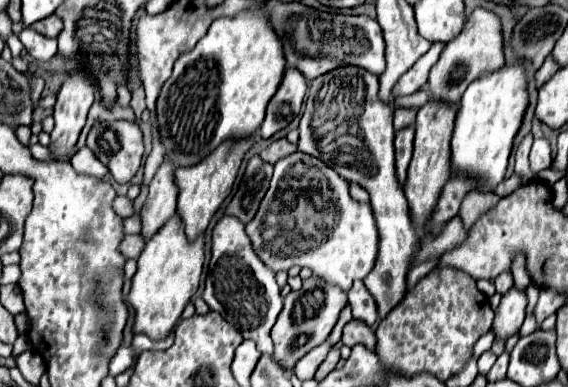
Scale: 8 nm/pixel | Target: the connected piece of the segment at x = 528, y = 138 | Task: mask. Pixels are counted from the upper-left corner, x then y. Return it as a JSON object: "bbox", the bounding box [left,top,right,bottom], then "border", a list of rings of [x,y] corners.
{"bbox":[516,132,536,184],"border":[[[532,132],[526,134],[516,150],[516,172],[522,176],[522,184],[534,180],[536,176],[530,172],[528,168],[528,152],[530,152],[530,146],[532,146]]]}

